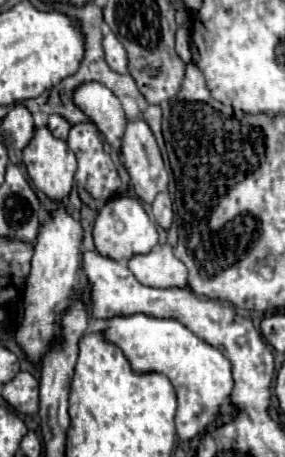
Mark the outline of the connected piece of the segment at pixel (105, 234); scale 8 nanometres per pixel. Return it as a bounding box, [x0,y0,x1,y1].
[94,196,159,260]

